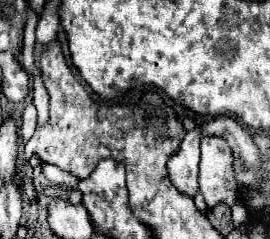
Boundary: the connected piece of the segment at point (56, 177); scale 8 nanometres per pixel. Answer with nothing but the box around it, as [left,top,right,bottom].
[40,159,79,188]

